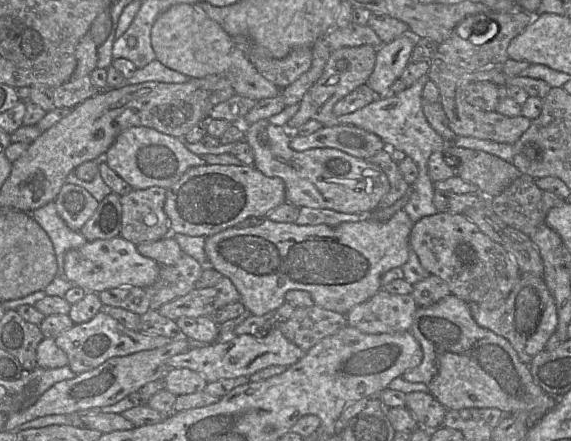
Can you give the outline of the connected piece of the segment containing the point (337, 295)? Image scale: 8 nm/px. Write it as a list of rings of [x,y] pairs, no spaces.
[[[404,209],[386,221],[363,219],[336,226],[298,225],[274,222],[267,216],[249,217],[233,227],[206,237],[204,250],[208,259],[207,266],[231,280],[240,295],[240,302],[251,315],[262,316],[279,308],[290,290],[307,291],[315,305],[347,315],[353,307],[369,300],[381,290],[384,274],[407,262],[413,224]]]

